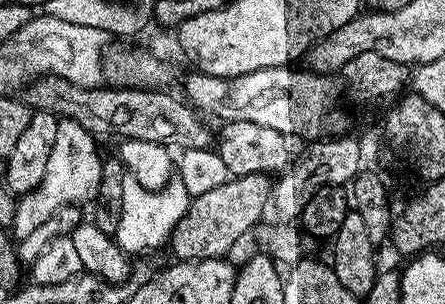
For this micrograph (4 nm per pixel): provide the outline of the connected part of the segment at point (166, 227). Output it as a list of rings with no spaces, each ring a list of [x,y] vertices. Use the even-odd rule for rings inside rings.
[[[127,173],[123,179],[123,202],[120,207],[119,225],[113,234],[114,241],[129,255],[159,245],[164,246],[179,219],[186,213],[190,200],[189,192],[178,177],[170,178],[163,188],[153,190],[144,188],[134,176]]]

